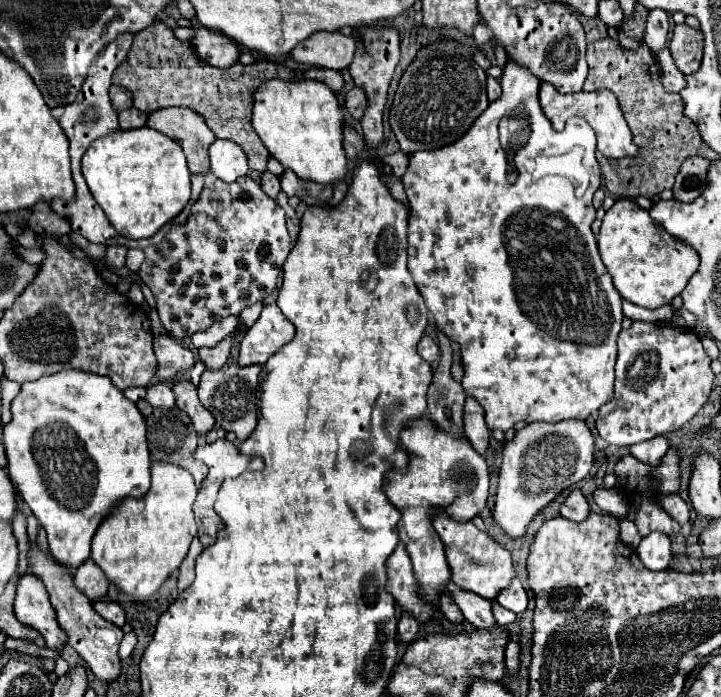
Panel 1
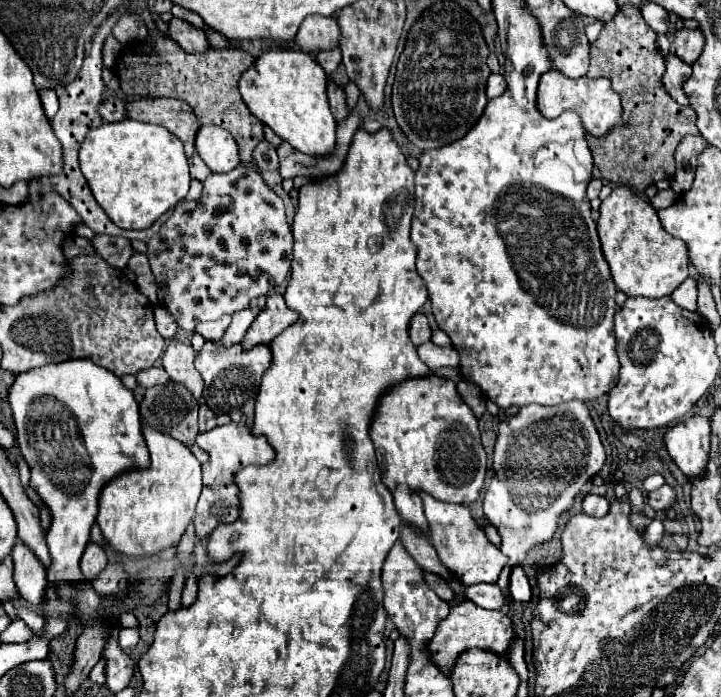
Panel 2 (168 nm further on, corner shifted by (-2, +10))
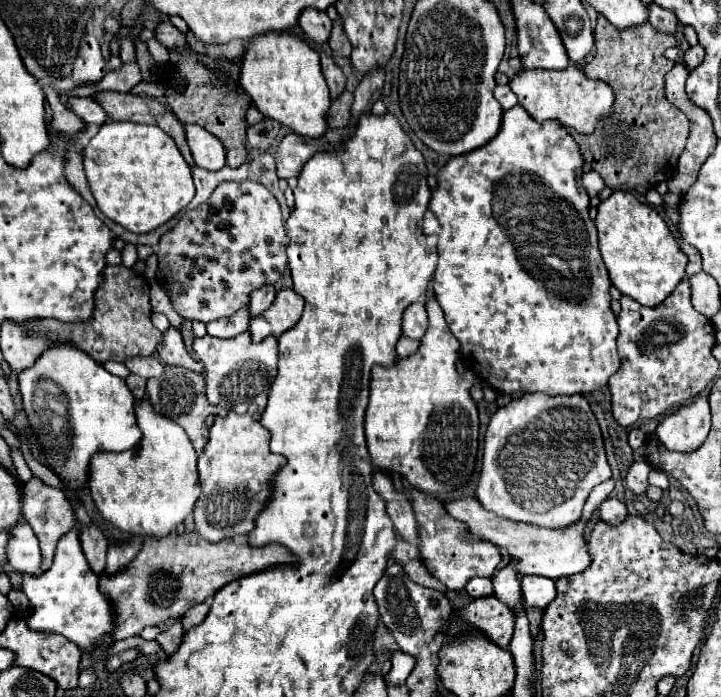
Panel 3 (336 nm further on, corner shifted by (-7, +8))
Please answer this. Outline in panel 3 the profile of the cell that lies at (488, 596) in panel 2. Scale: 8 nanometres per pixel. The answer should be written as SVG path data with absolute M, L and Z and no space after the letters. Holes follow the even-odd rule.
M475 577L475 579L469 579L465 591L471 595L471 597L487 597L487 595L493 595L493 583L491 579L483 579L483 577Z

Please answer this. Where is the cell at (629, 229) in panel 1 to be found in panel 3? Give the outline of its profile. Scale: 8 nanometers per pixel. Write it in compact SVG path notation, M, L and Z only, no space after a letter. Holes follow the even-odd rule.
M615 191L597 207L597 233L599 251L609 271L611 283L627 297L645 307L659 305L677 283L685 277L687 257L673 239L663 217L649 205L637 201L631 193Z

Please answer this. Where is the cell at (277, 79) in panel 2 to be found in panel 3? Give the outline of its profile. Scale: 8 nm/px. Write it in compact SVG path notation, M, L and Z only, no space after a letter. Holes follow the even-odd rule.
M291 33L255 35L241 61L239 85L265 117L281 121L295 133L321 137L327 131L325 115L331 105L329 89L321 73L317 51L301 37Z

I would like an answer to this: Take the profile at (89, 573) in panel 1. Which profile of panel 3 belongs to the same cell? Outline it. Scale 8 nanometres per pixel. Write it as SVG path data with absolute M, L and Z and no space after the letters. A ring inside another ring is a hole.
M91 523L91 525L81 525L79 539L81 539L81 547L91 569L97 575L101 575L105 571L105 557L107 557L107 547L109 547L105 535Z

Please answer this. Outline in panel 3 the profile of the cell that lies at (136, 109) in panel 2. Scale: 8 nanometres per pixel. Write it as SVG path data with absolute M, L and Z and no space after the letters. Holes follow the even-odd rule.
M101 91L95 93L93 99L105 109L111 121L133 121L161 127L179 147L185 161L191 165L191 153L187 147L187 139L183 137L183 123L179 123L159 99L143 97L135 93L117 93L117 91Z

